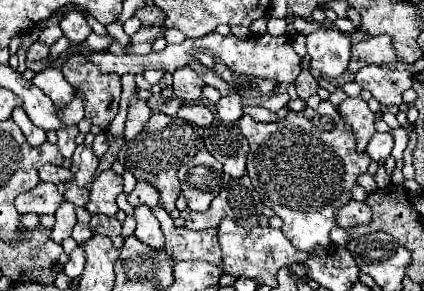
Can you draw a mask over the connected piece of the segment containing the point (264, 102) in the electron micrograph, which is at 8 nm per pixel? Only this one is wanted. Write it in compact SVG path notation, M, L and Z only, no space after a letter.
M212 32L202 38L186 38L182 44L168 44L162 52L150 52L146 56L136 54L112 54L112 52L96 52L88 54L104 74L116 72L122 74L142 74L144 70L156 68L164 72L174 72L180 66L190 66L208 86L214 86L222 96L230 92L238 92L242 96L242 106L262 106L272 112L278 112L288 104L288 86L300 74L300 56L294 52L290 40L282 42L282 36L258 34L246 40L238 40L234 34L220 36Z

